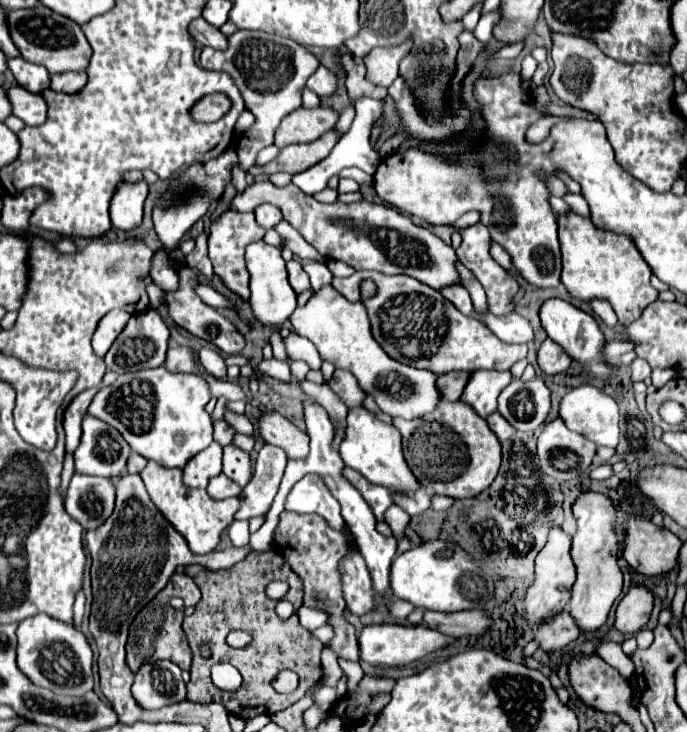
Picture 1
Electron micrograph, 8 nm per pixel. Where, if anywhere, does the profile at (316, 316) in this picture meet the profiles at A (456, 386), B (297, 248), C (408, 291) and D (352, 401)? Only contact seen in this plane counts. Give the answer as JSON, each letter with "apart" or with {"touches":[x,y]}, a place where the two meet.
{"A":{"touches":[438,387]},"B":"apart","C":{"touches":[374,336]},"D":{"touches":[354,377]}}

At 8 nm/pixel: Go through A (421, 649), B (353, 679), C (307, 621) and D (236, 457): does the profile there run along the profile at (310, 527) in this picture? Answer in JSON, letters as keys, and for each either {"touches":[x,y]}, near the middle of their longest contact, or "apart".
{"A":{"touches":[357,648]},"B":{"touches":[348,660]},"C":{"touches":[318,609]},"D":"apart"}

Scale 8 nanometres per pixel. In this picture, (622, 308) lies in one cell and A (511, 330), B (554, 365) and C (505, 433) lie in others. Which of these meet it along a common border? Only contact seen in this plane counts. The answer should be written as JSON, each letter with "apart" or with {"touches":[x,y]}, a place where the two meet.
{"A":"apart","B":"apart","C":"apart"}

